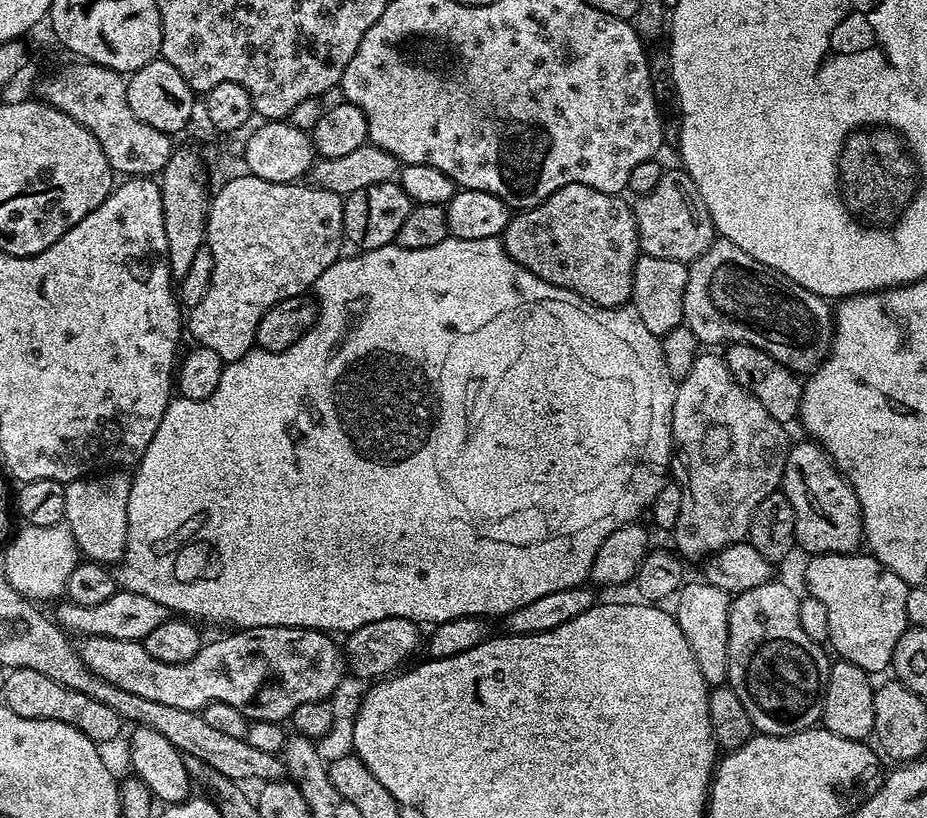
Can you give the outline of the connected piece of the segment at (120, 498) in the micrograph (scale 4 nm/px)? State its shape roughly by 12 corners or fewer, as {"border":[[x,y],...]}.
{"border":[[129,473],[69,480],[64,523],[81,557],[121,563]]}

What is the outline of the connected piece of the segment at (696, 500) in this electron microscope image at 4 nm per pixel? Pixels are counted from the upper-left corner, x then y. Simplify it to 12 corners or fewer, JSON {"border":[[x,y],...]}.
{"border":[[697,356],[679,381],[670,536],[707,558],[747,537],[790,439]]}

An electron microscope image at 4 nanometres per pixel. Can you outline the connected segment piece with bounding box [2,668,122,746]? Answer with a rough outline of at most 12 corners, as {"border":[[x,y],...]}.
{"border":[[13,668],[2,703],[14,714],[66,722],[98,746],[122,721],[106,702]]}

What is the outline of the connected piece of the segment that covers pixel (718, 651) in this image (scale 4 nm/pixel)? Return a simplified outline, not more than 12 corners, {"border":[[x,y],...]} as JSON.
{"border":[[707,582],[674,615],[710,686],[728,678],[732,600]]}

